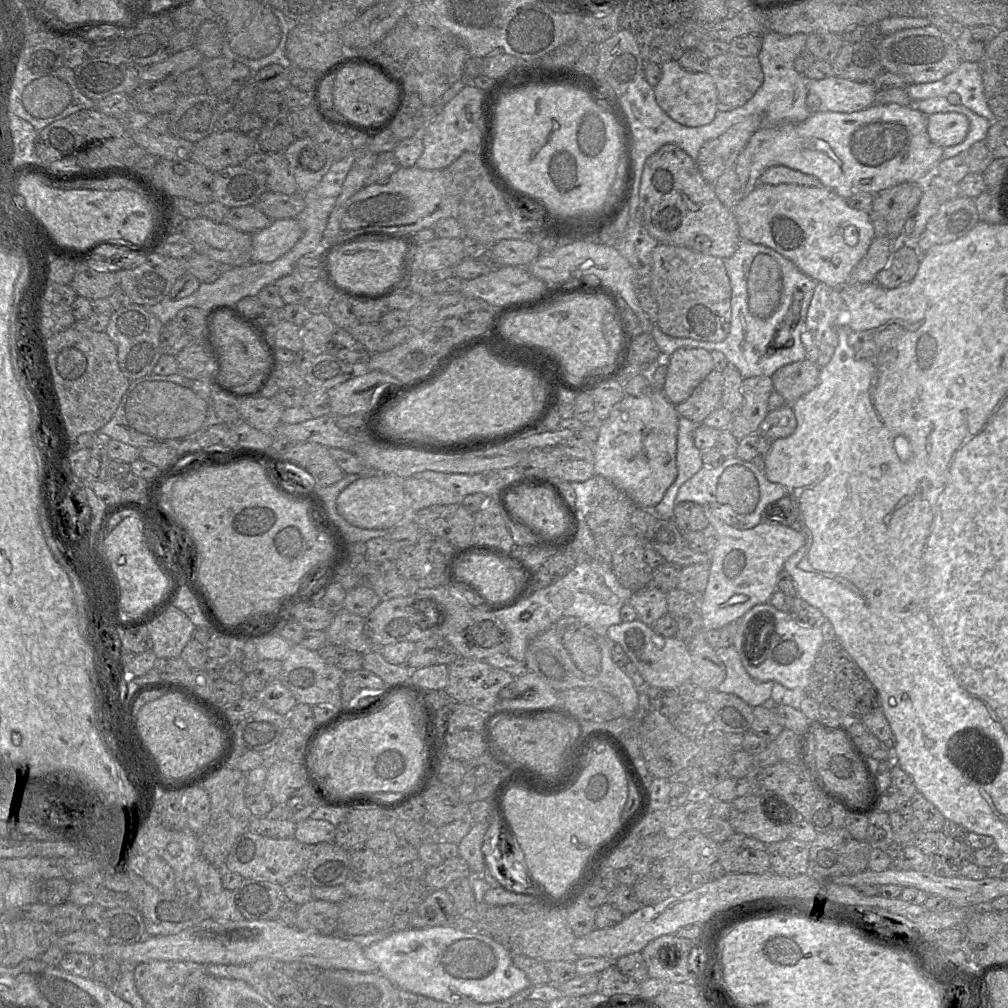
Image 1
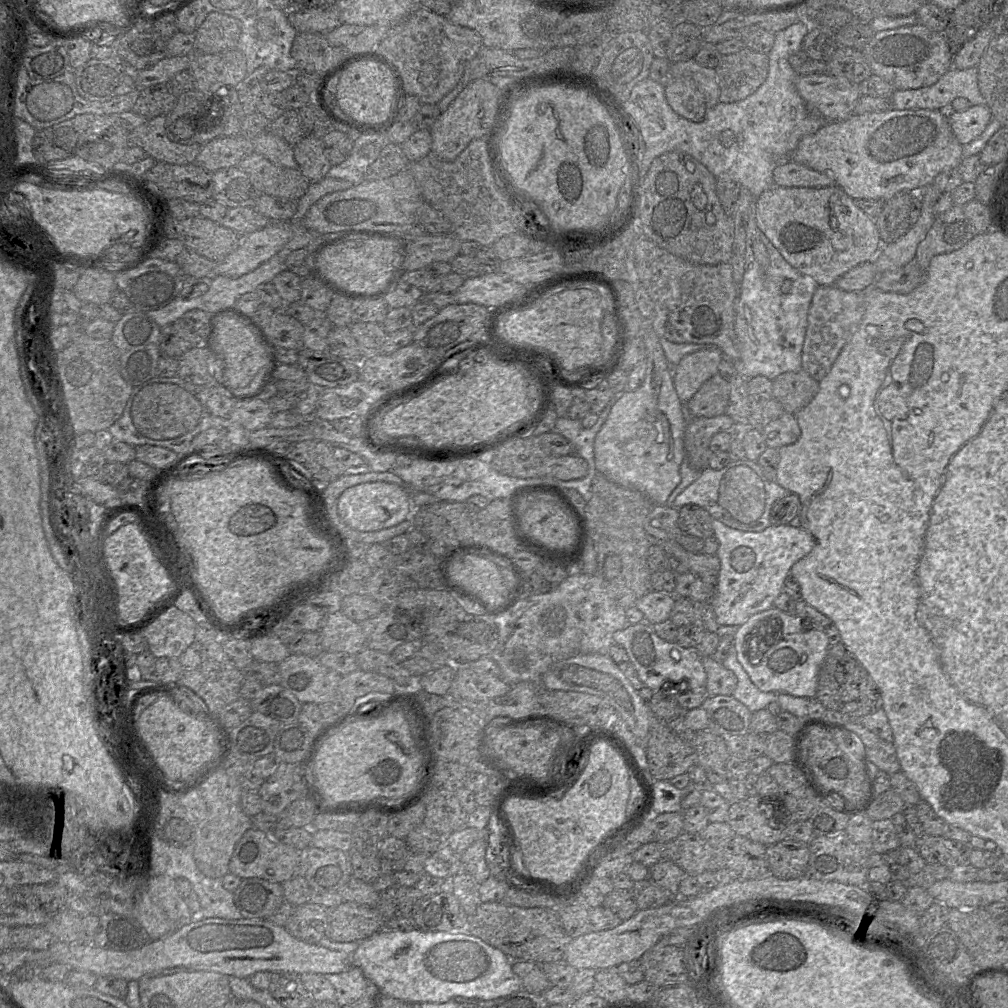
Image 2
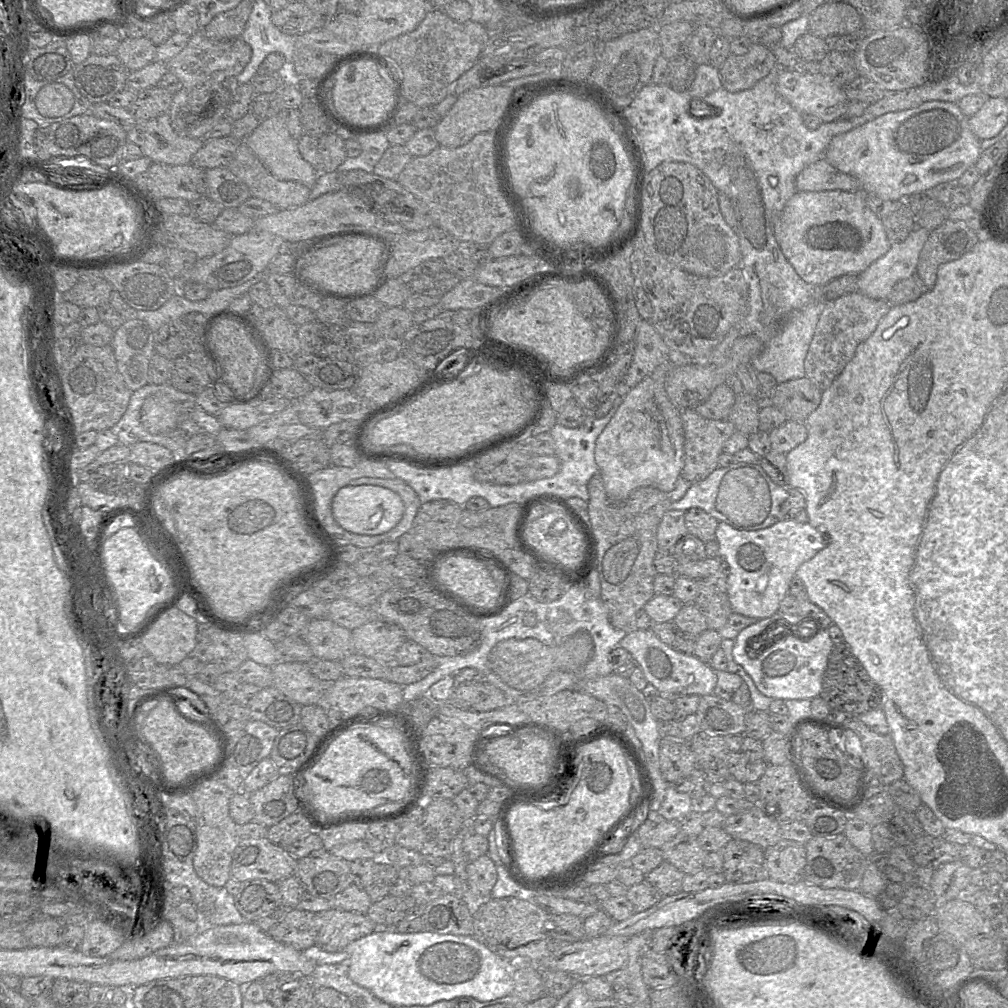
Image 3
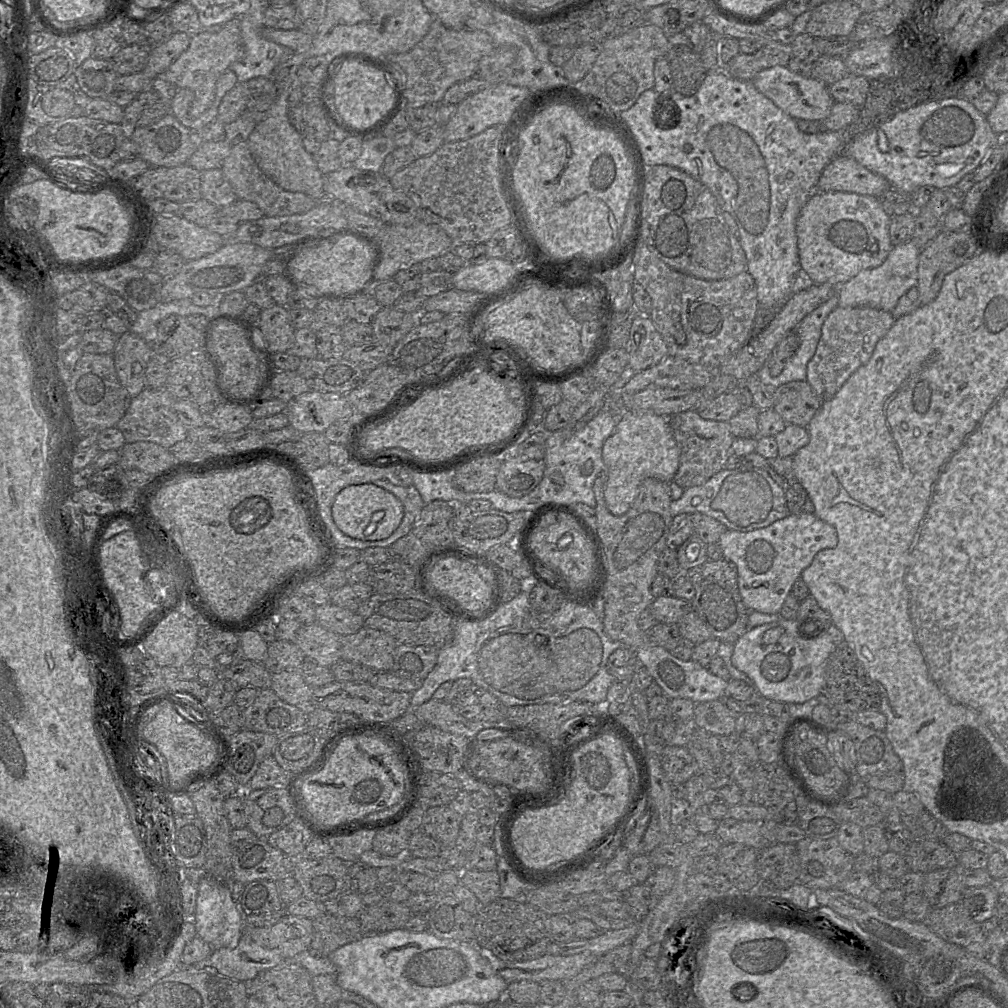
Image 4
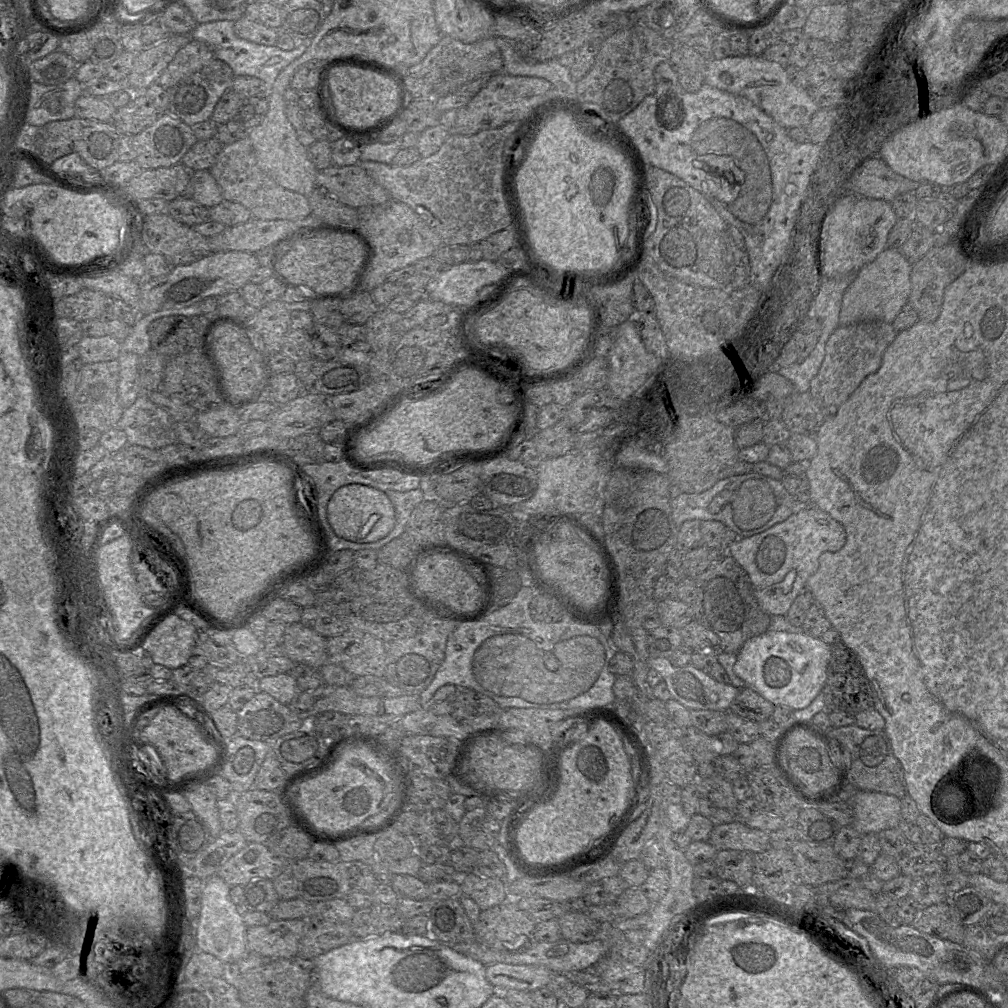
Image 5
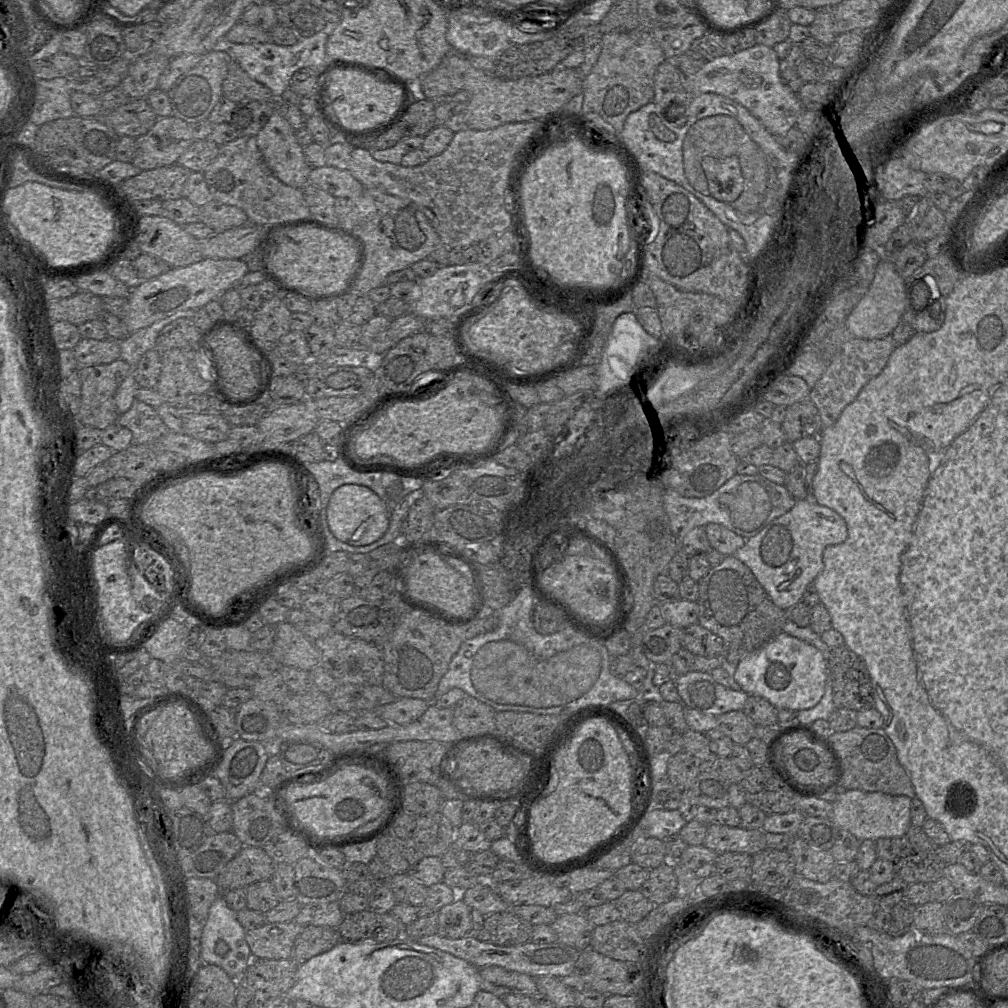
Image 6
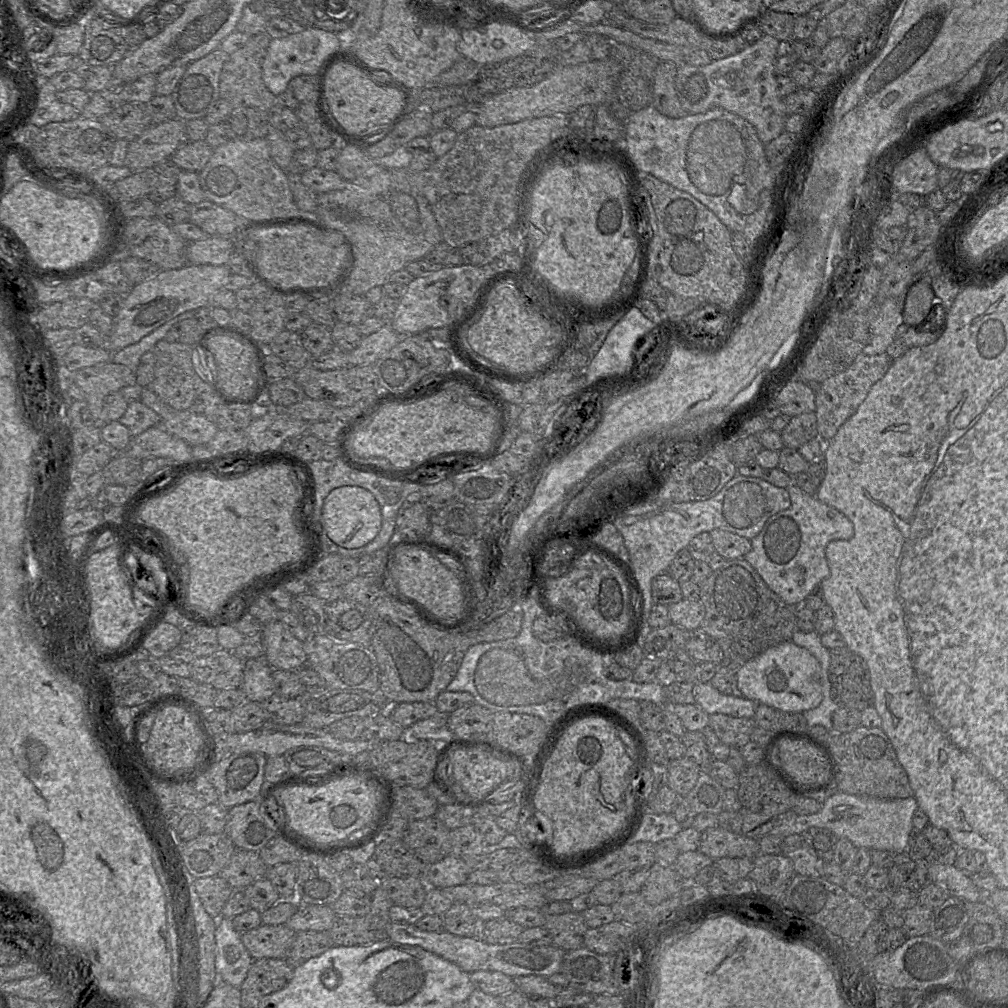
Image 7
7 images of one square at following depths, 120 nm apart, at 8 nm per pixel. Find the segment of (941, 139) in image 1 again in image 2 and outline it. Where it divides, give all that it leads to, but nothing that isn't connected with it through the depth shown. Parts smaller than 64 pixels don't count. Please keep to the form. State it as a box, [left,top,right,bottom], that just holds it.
[947,104,992,145]

